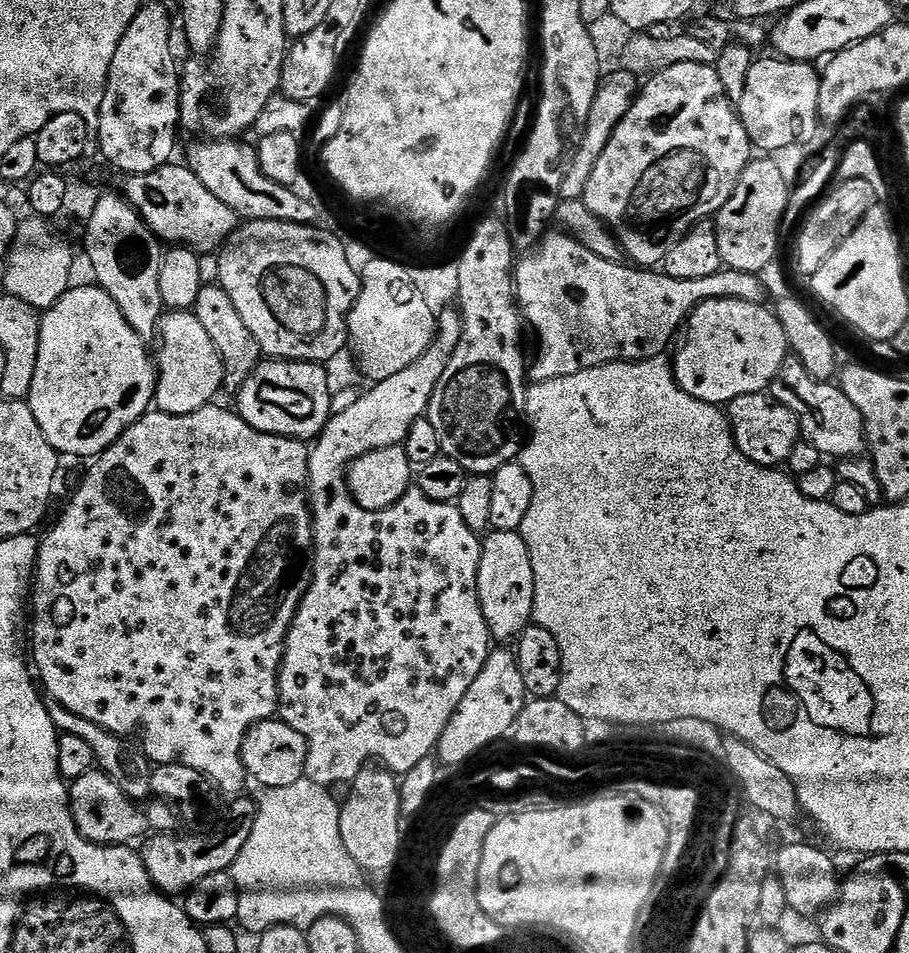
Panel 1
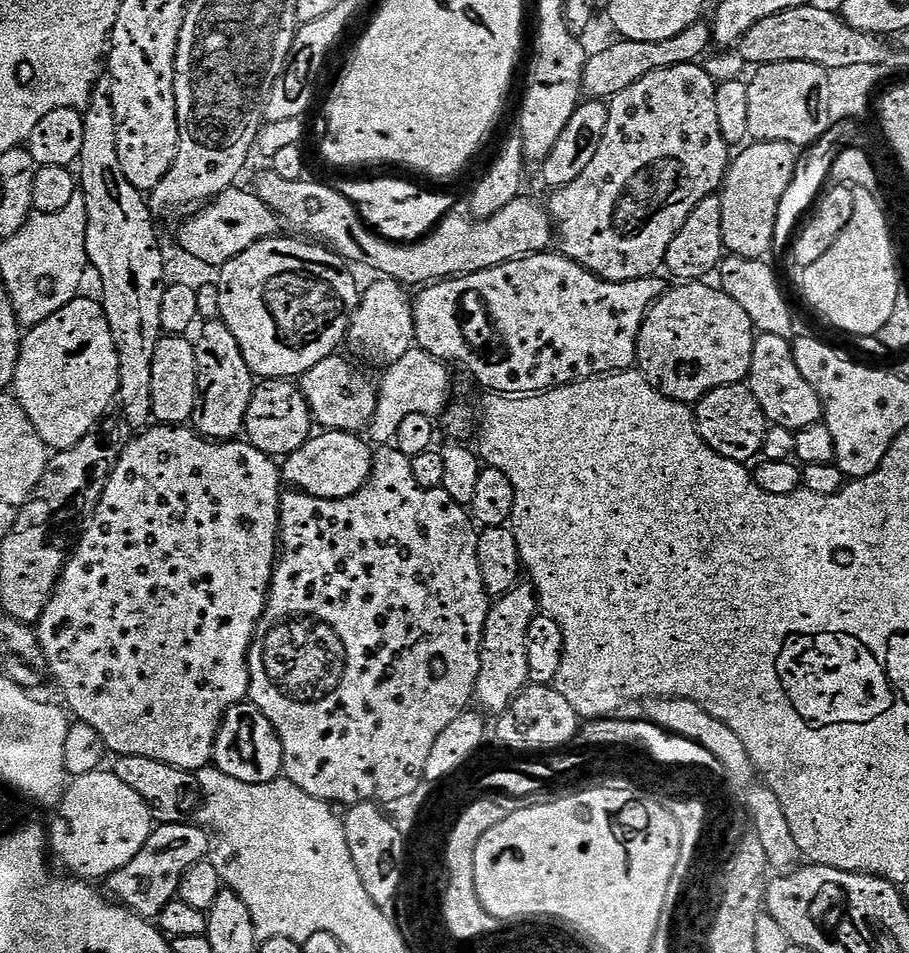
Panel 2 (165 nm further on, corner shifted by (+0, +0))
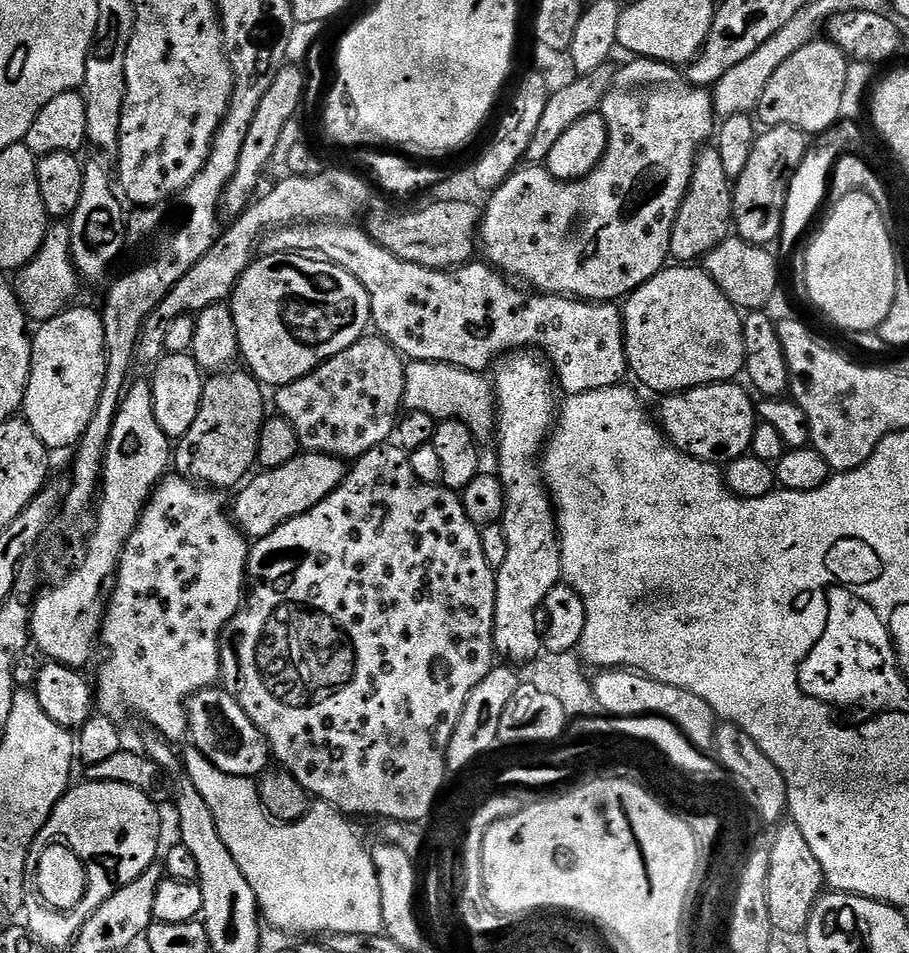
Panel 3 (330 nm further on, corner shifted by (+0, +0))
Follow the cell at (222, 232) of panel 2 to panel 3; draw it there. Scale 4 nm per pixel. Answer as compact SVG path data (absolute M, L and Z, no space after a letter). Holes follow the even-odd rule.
M352 222L289 224L286 228L272 229L261 239L258 248L266 256L283 252L315 256L330 261L334 266L342 266L342 270L354 274L370 298L375 331L409 361L429 360L435 364L453 364L468 372L483 373L493 367L497 358L507 353L524 349L539 350L550 361L559 387L563 391L565 388L568 396L613 388L625 379L624 375L629 375L628 355L624 349L624 313L615 303L578 300L571 296L550 296L547 292L535 290L525 291L507 275L497 272L484 262L469 262L462 268L447 270L423 268L414 262L402 262L402 258L394 258L390 250L371 240L363 227L355 228L356 226Z

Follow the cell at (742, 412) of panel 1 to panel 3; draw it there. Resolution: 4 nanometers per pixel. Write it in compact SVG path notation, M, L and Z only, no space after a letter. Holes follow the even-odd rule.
M736 382L707 384L705 388L665 395L661 399L664 401L660 404L658 422L672 444L694 458L709 460L717 466L749 455L758 423L758 408L748 397L749 389L738 385Z

